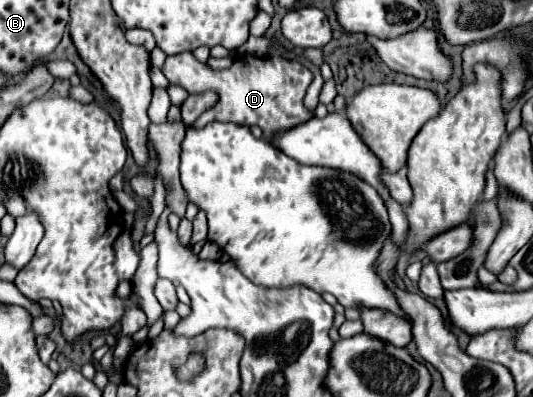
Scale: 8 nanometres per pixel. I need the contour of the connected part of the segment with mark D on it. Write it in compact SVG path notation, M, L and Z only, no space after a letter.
M181 52L175 56L167 56L161 70L169 82L183 86L189 94L207 90L215 90L219 94L219 102L211 110L203 112L191 124L193 128L203 128L205 124L215 120L243 126L259 126L263 130L263 138L269 142L269 134L273 134L273 130L297 126L297 122L305 122L313 116L313 112L305 110L303 106L303 96L307 86L313 82L313 72L301 62L277 56L241 56L241 66L239 60L235 60L231 68L213 70L209 64L199 62L193 52Z

